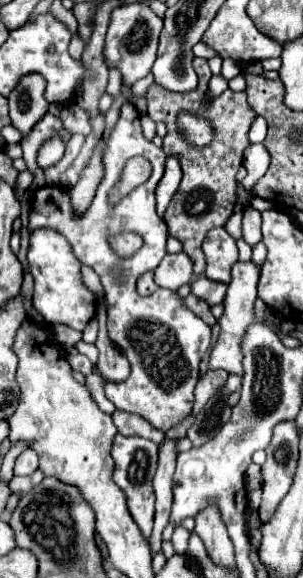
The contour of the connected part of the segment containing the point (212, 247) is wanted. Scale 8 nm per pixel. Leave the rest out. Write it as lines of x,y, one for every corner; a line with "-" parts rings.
213,228
209,230
205,242
203,242
203,252
207,258
207,272
215,282
225,282
229,284
231,280
231,266
237,262
237,244
231,234
225,232
225,228

